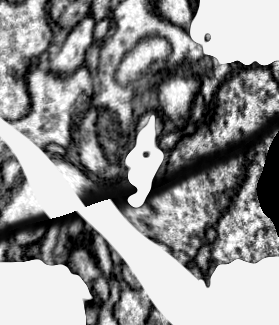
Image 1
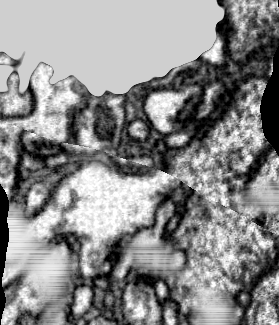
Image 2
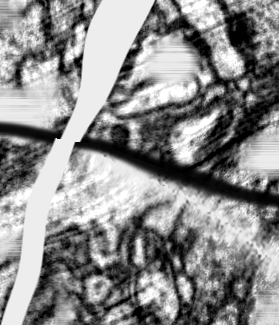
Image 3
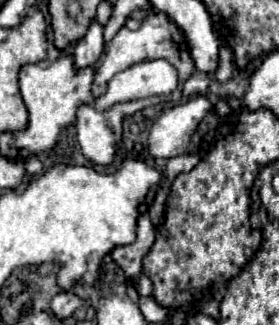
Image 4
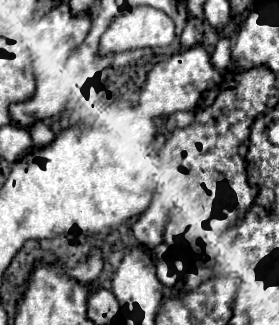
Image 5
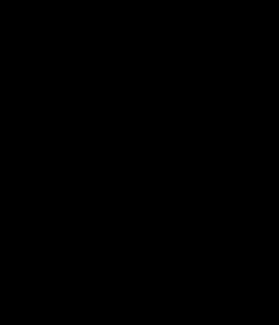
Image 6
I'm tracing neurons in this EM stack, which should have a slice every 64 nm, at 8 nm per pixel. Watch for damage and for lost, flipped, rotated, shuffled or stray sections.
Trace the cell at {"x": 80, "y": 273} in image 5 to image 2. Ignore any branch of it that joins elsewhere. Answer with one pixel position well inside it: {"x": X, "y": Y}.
{"x": 83, "y": 297}

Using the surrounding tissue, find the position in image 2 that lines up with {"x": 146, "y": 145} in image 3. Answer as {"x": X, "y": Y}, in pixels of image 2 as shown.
{"x": 129, "y": 116}

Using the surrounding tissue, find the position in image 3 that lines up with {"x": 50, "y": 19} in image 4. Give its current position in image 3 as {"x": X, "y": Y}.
{"x": 49, "y": 3}

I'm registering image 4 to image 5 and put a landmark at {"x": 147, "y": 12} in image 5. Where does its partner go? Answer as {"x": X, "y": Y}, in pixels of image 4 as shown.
{"x": 155, "y": 56}

